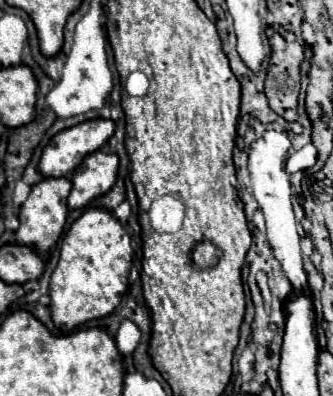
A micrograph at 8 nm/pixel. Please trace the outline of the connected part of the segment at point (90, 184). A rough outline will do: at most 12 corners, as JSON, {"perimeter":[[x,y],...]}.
{"perimeter":[[115,153],[87,155],[71,177],[67,207],[105,195],[117,179]]}

